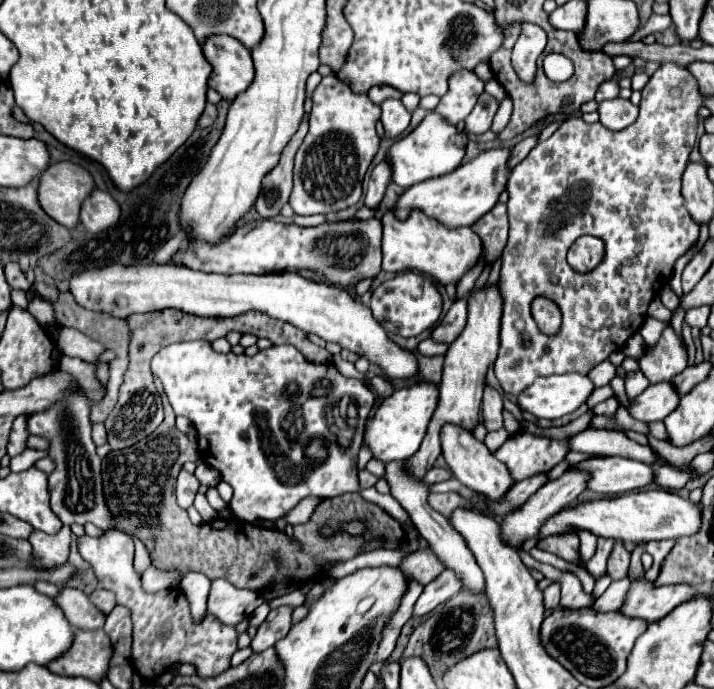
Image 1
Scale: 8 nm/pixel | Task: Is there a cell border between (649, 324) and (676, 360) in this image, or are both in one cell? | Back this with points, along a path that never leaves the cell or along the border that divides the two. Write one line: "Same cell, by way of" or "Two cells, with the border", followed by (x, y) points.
Two cells, with the border (648, 350), (654, 348), (654, 346), (657, 344), (657, 341), (660, 340), (661, 333), (664, 331), (664, 328), (666, 328), (668, 324)

